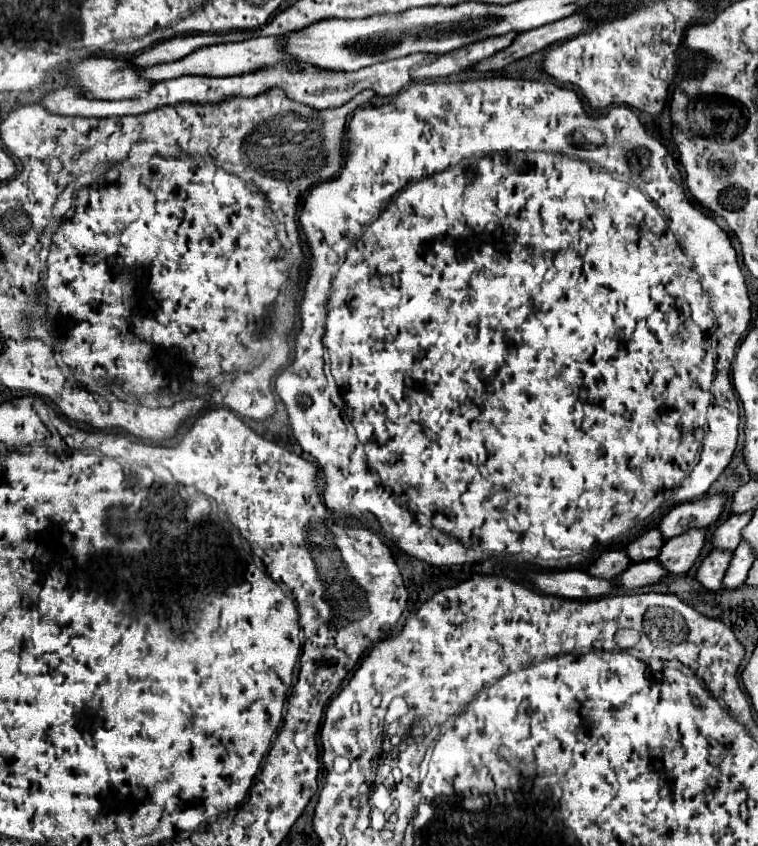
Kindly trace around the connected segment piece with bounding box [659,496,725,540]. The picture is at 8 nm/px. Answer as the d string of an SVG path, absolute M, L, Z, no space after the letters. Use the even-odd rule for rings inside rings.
M705 496L701 500L677 504L667 512L659 522L659 532L665 540L683 534L689 528L707 528L711 526L725 508L723 496Z

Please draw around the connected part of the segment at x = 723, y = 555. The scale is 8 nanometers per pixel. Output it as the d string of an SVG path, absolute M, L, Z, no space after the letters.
M713 550L703 562L701 566L697 568L697 574L695 574L695 580L707 588L709 592L717 592L721 588L721 580L727 572L727 566L731 562L731 556L733 552L729 550Z

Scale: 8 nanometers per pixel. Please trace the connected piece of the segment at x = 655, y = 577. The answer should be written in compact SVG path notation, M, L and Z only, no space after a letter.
M647 560L647 562L631 564L631 570L625 570L623 574L619 574L615 582L619 582L619 590L637 590L643 586L657 584L667 574L669 572L663 566L659 566L659 562Z

